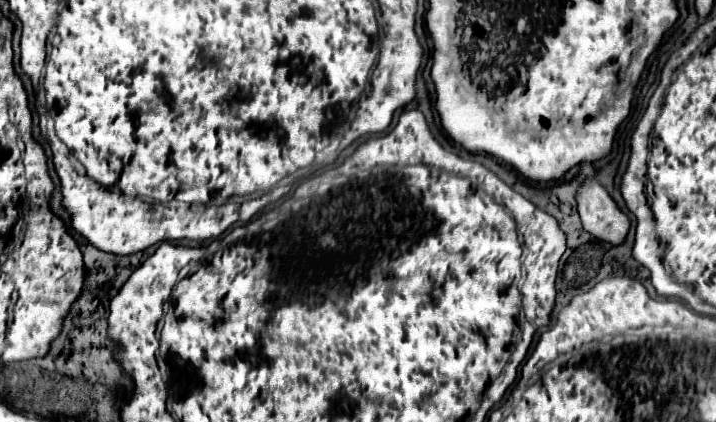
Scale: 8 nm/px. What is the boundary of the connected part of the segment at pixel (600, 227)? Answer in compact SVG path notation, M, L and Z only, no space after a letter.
M585 181L579 189L577 201L585 231L611 245L625 243L631 221L597 181Z

